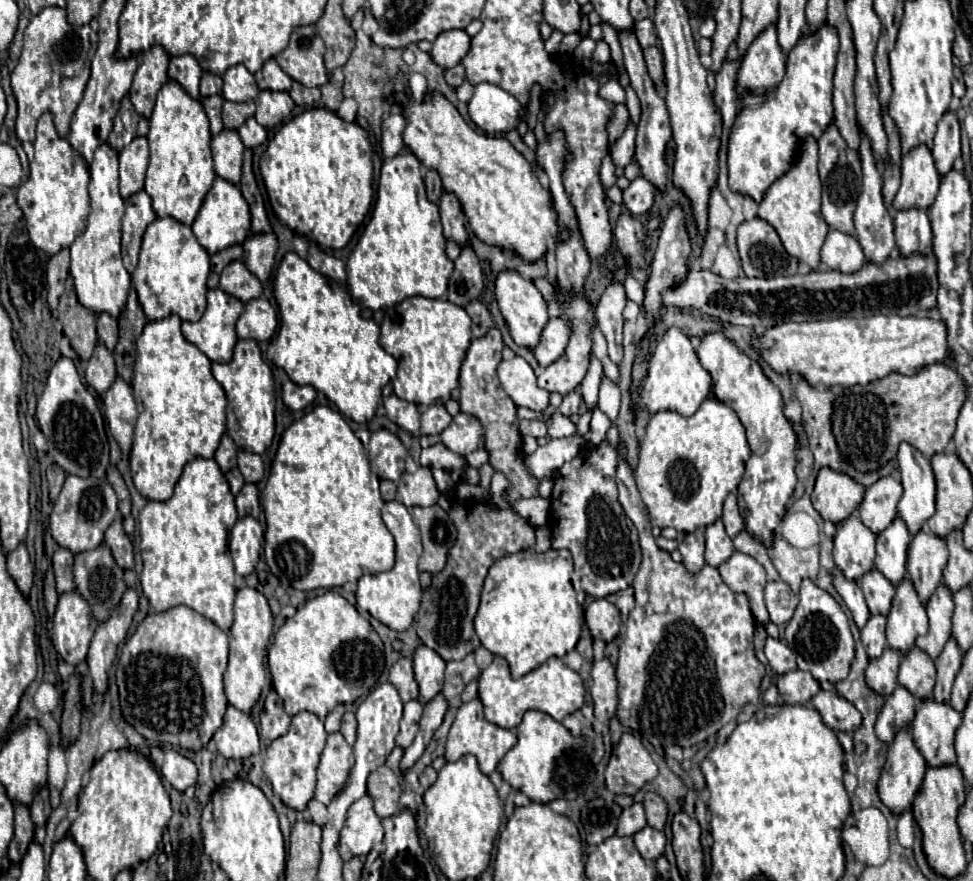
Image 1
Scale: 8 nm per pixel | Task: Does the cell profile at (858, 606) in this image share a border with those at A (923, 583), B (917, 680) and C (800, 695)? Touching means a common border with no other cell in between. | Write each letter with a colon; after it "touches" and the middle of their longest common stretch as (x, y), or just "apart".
A: apart
B: apart
C: apart

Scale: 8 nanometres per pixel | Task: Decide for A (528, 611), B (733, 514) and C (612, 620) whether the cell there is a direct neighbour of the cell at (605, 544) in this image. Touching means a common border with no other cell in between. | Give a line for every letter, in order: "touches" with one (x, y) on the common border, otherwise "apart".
A: touches (573, 567)
B: apart
C: touches (598, 598)

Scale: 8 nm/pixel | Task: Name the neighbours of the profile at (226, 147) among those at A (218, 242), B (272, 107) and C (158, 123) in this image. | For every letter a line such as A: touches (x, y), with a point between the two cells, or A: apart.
A: touches (227, 180)
B: apart
C: touches (212, 156)

